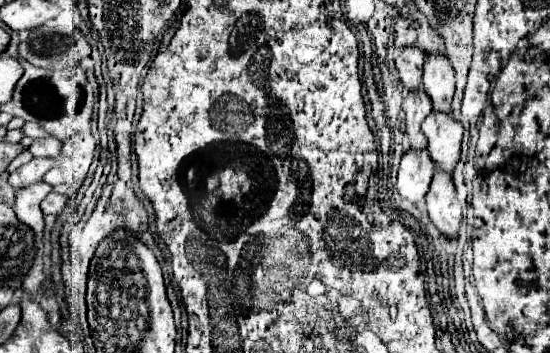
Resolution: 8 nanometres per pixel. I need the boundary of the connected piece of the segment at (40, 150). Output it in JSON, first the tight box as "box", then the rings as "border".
{"box":[30,138,62,158],"border":[[[40,138],[30,146],[30,152],[34,158],[58,158],[60,156],[62,142],[56,138]]]}

